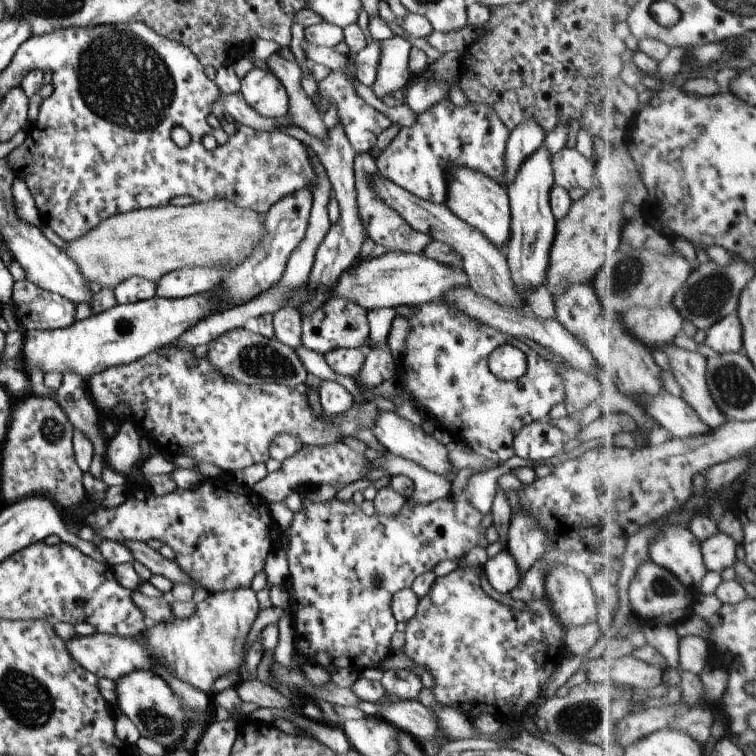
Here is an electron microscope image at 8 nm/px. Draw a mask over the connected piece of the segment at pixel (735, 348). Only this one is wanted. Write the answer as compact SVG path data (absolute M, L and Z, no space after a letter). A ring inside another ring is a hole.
M738 313L724 318L707 332L708 340L703 349L710 354L738 353L745 348L744 324Z

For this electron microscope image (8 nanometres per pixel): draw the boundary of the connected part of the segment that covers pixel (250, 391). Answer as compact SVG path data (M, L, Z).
M179 339L130 364L110 366L86 381L91 398L102 414L106 414L120 403L128 405L132 412L130 419L133 420L141 438L146 440L152 449L156 448L164 456L190 456L197 462L211 463L223 471L231 472L265 463L270 458L272 440L282 432L294 433L294 436L302 440L303 445L328 446L343 442L344 437L356 438L356 432L360 428L373 431L380 410L373 405L373 395L369 389L392 378L395 367L390 347L387 344L376 344L374 350L368 351L363 367L354 376L364 402L360 406L352 402L352 406L344 414L328 416L323 413L321 418L316 416L308 404L307 394L299 392L296 387L266 382L246 385L224 378L206 358L195 357L193 348Z

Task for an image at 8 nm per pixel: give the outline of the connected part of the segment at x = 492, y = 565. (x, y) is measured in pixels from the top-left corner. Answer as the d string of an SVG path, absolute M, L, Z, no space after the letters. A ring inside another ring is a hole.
M506 549L487 560L482 566L490 585L500 594L508 594L521 584L520 570Z

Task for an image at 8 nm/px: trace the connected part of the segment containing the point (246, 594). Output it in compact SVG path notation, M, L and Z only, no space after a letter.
M247 589L208 593L208 597L196 605L196 612L190 618L172 618L168 622L156 624L140 636L140 640L122 638L108 633L77 635L64 642L70 656L86 670L98 678L110 678L116 682L134 670L148 670L158 662L178 676L178 680L188 682L212 694L212 686L217 678L238 674L246 658L248 632L258 616L256 593Z

